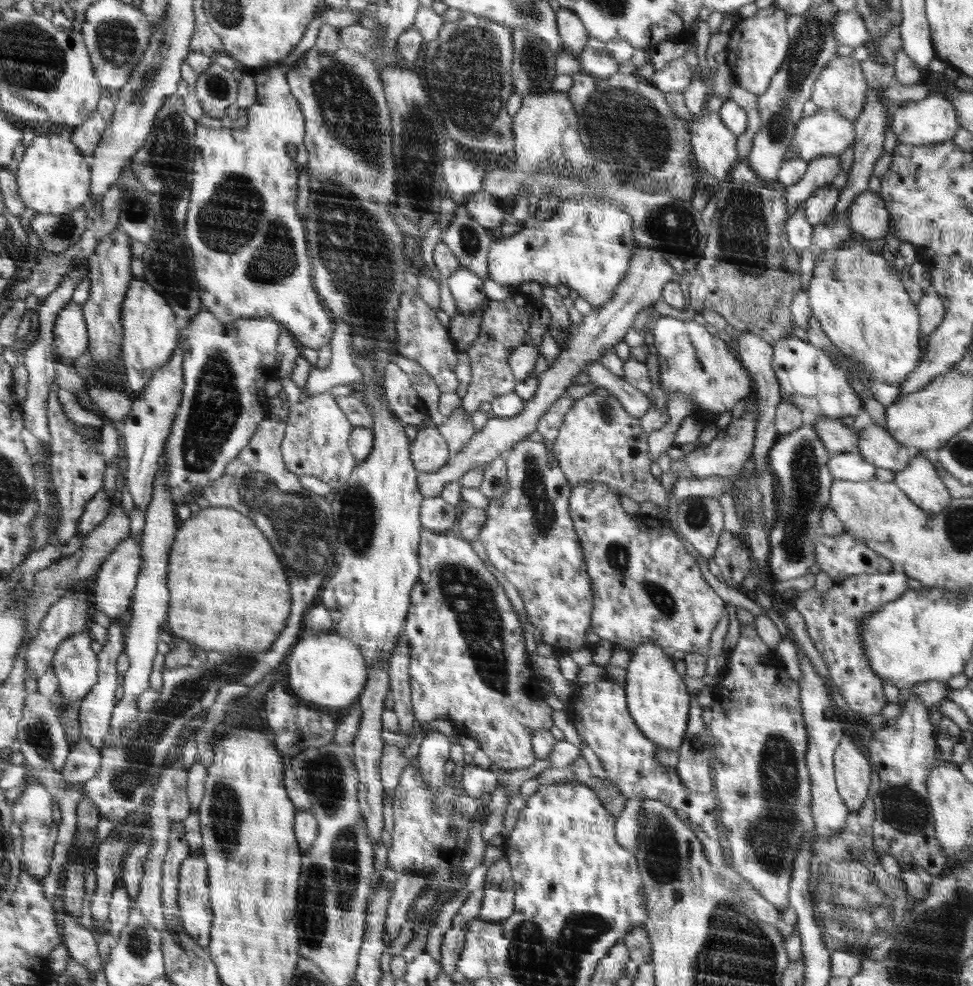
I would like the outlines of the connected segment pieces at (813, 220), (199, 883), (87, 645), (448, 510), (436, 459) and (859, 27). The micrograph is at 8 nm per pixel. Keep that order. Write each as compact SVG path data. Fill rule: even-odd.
M832 185L820 187L810 198L804 201L806 220L814 227L829 222L835 215L835 206L839 199L838 189Z
M190 854L180 864L177 903L184 931L205 949L211 939L213 910L209 901L208 868L203 854Z
M82 630L78 634L70 635L55 649L51 664L55 668L55 675L58 678L60 696L65 700L58 705L58 709L62 709L62 711L71 702L82 701L91 692L100 677L100 660L97 658L96 652L91 649L92 639L89 632Z
M440 495L425 498L420 517L424 528L440 532L450 532L454 520L458 518L454 506L448 504Z
M421 426L416 439L410 444L410 457L413 459L418 473L430 473L440 470L449 457L448 446L446 446L444 438L440 435L440 431L436 427Z
M857 8L838 12L831 20L831 31L840 45L852 47L867 45L866 40L870 38L866 23L861 14L858 14Z

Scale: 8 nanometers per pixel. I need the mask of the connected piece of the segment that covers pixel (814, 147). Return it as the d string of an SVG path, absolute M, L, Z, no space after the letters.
M832 110L801 118L789 146L796 158L811 161L827 154L842 154L855 143L854 123Z

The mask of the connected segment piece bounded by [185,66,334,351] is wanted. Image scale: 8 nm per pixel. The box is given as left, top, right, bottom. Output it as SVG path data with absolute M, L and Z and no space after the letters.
M281 66L269 67L264 69L260 74L253 75L256 86L257 95L256 103L247 109L248 124L243 129L219 128L212 129L203 125L195 126L194 146L195 157L193 160L193 181L189 190L189 203L187 206L187 215L185 218L185 235L190 245L193 261L195 262L195 277L199 286L199 300L203 309L216 315L218 321L222 325L228 325L232 321L244 321L244 319L254 319L254 317L270 317L276 322L282 322L282 326L286 327L286 331L296 340L297 344L303 348L310 348L317 351L320 348L330 344L332 337L332 322L326 316L326 310L322 308L322 302L318 298L318 291L314 290L312 284L312 276L310 276L310 258L308 258L308 250L306 250L306 236L308 232L305 230L305 224L302 218L296 213L296 164L292 157L288 156L288 142L292 140L302 140L304 136L304 117L300 112L300 104L297 102L292 91L289 89L289 81L285 74L285 69Z

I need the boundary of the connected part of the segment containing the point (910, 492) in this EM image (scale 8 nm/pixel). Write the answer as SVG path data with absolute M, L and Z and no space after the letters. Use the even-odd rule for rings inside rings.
M912 456L908 466L895 473L893 481L916 506L928 514L942 512L952 499L930 457Z

